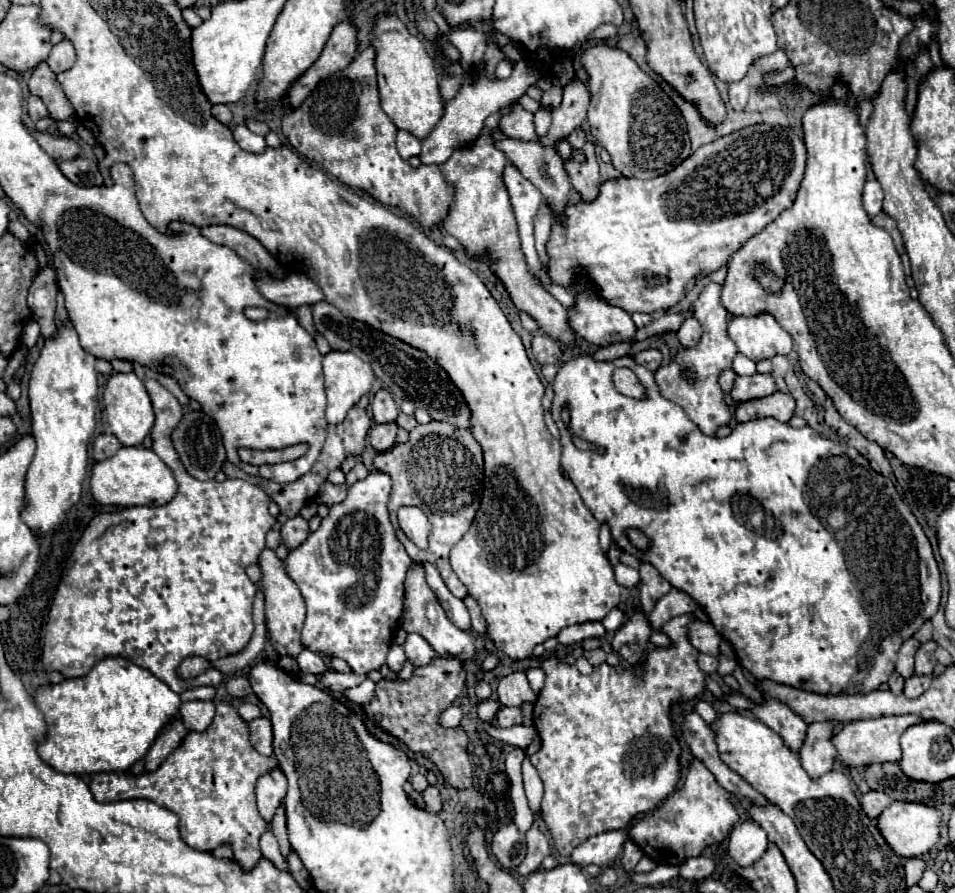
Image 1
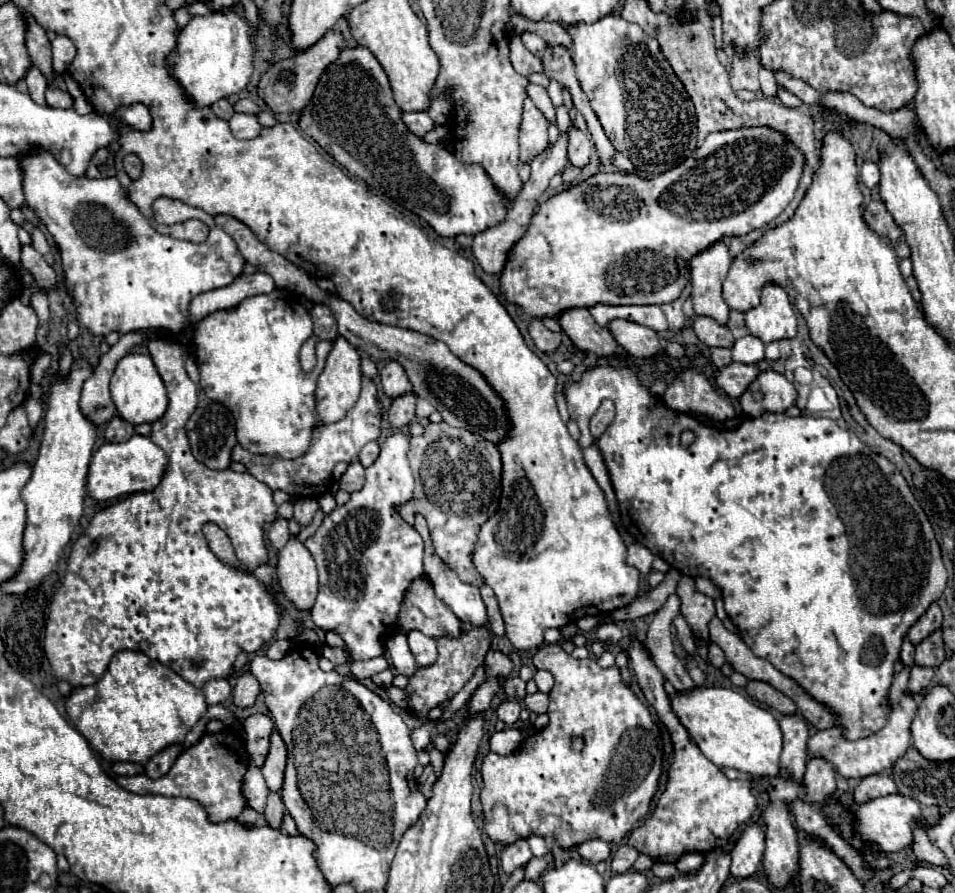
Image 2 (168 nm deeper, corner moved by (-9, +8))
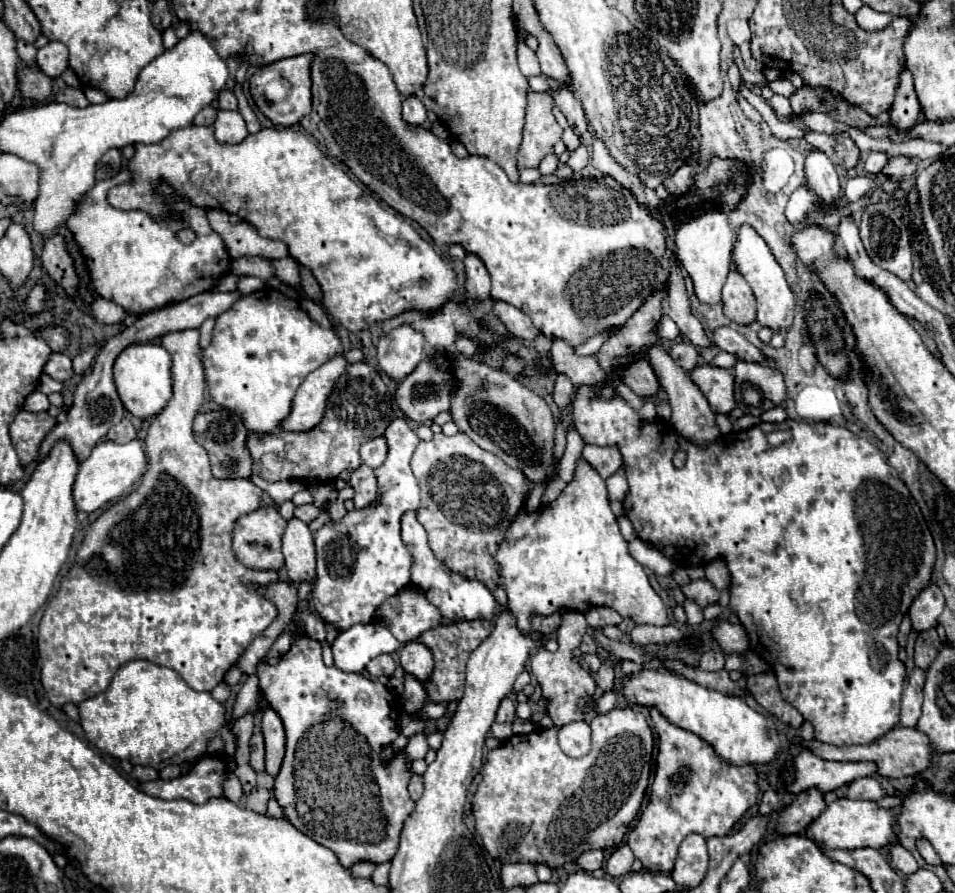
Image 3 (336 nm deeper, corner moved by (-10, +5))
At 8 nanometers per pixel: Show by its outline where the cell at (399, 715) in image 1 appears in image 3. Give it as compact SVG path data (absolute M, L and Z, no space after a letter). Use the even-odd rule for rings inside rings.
M454 621L454 623L442 623L434 629L428 629L418 637L422 645L426 645L434 655L434 673L424 683L424 689L428 693L430 701L460 701L464 695L464 669L470 653L490 635L494 623L492 621Z

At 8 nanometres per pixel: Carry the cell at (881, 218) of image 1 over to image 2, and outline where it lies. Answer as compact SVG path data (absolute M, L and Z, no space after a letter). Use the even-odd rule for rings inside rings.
M873 200L865 206L865 222L869 224L871 230L879 232L879 234L887 234L891 238L891 246L895 248L897 256L903 260L907 256L911 256L911 250L905 242L905 234L903 230L897 226L897 222L893 220L893 216L887 212L885 204L881 200Z

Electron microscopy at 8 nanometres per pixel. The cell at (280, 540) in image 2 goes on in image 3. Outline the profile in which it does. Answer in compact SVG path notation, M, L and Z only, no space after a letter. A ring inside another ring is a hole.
M260 505L254 509L254 513L246 513L238 517L234 531L232 531L232 551L236 559L248 567L258 571L278 571L284 567L284 555L282 555L282 533L284 533L286 521L280 517L278 509L274 505Z

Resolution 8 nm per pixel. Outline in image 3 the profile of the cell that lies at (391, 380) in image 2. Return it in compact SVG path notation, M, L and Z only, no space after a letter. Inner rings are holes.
M400 325L380 337L378 363L392 379L402 381L424 359L424 347L426 339L420 331L410 325Z

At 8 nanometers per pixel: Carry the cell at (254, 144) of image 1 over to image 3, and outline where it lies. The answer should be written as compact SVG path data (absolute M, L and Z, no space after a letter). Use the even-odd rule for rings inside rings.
M218 109L218 117L214 121L214 137L218 143L240 143L246 135L246 123L238 111Z

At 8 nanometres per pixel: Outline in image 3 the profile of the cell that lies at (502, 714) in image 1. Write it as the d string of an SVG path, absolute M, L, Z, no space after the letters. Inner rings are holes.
M510 697L502 699L498 713L496 713L496 723L512 723L516 719L516 711L514 711L514 701Z

